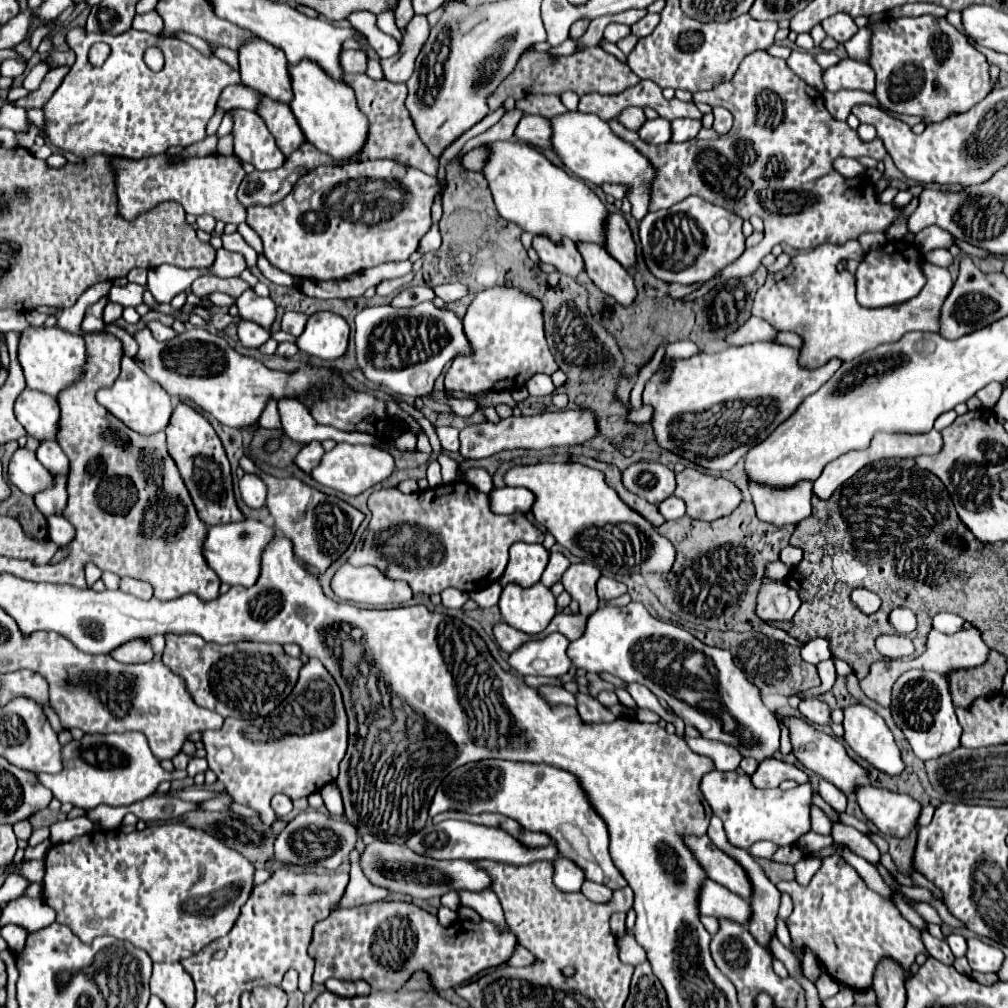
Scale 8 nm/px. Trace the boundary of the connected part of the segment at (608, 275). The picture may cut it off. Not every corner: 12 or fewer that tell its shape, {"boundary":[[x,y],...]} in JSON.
{"boundary":[[578,244],[590,280],[618,304],[634,302],[632,274],[598,244]]}

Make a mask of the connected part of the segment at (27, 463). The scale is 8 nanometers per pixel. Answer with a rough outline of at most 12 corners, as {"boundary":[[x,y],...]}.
{"boundary":[[26,448],[14,452],[10,482],[28,496],[54,486],[54,476]]}

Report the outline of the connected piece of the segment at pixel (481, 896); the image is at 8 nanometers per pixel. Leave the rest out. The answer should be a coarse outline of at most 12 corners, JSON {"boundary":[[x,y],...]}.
{"boundary":[[460,890],[462,906],[506,928],[502,906],[492,890]]}

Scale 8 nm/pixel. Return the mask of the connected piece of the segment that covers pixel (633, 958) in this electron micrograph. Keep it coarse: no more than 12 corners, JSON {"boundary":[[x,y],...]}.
{"boundary":[[632,934],[618,938],[620,960],[638,966],[646,960],[644,948]]}

